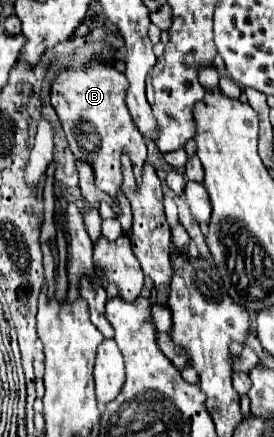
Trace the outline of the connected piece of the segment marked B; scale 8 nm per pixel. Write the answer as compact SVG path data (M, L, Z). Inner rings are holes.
M89 62L83 70L65 70L55 78L51 86L51 104L67 134L73 156L77 160L91 162L91 168L95 170L95 186L107 192L115 202L123 184L121 156L127 154L133 162L137 185L141 183L143 164L147 158L145 140L129 116L125 96L125 74L117 72L113 64L105 62Z

